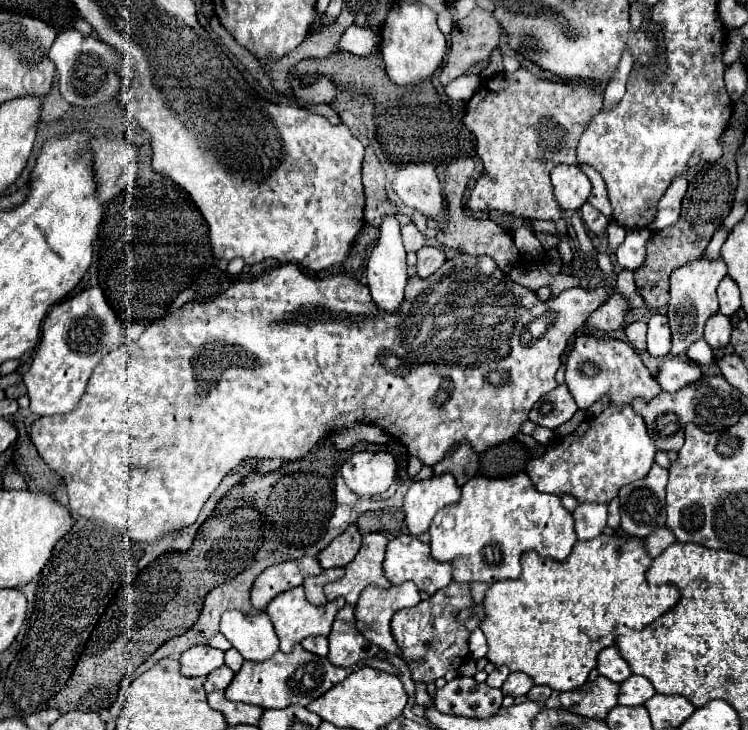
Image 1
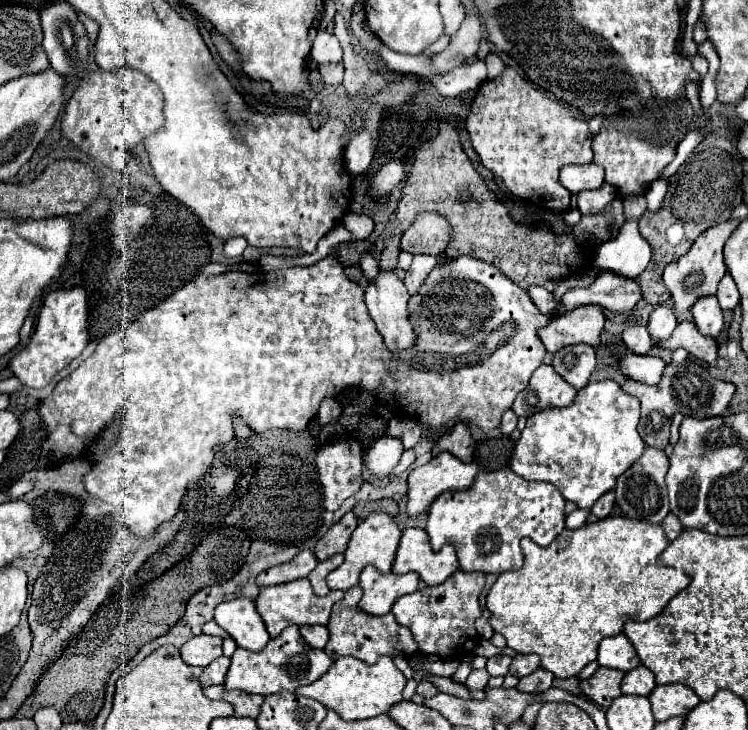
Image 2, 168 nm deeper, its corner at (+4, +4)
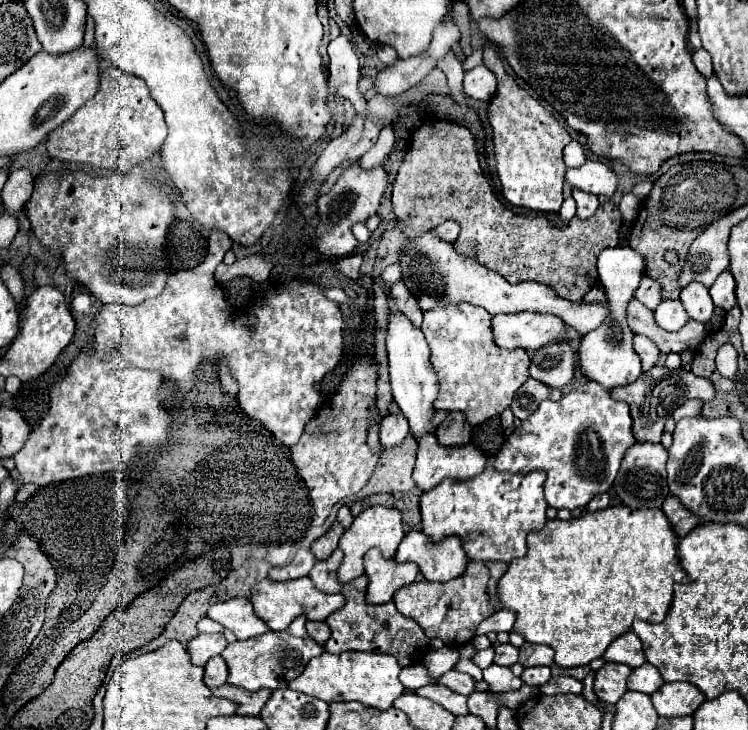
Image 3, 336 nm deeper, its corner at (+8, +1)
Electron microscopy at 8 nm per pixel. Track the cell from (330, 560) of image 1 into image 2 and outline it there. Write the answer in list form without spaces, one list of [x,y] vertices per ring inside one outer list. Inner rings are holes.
[[[346,512],[316,544],[314,548],[314,554],[318,556],[318,560],[326,560],[330,558],[332,554],[338,554],[338,552],[344,552],[346,546],[348,546],[348,540],[350,540],[350,534],[354,532],[354,528],[358,526],[358,520],[354,516],[354,512]]]

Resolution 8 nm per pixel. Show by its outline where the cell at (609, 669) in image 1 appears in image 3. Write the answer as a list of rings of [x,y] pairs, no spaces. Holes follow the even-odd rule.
[[[628,631],[628,633],[620,635],[618,639],[614,639],[612,645],[608,645],[608,649],[604,651],[602,659],[606,663],[622,663],[622,665],[628,665],[632,669],[646,663],[640,639],[632,631]]]

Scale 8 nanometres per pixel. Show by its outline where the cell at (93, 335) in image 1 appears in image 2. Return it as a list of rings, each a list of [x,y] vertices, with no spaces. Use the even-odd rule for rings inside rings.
[[[82,288],[52,290],[40,306],[36,330],[24,350],[10,360],[14,376],[30,388],[44,388],[88,344],[88,296]]]

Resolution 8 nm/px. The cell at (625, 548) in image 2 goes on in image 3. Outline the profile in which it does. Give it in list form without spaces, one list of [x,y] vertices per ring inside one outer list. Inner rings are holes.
[[[618,505],[618,507],[608,507],[600,513],[586,513],[584,517],[570,519],[568,523],[560,521],[560,519],[554,519],[554,521],[548,521],[540,533],[530,533],[528,535],[528,553],[526,553],[526,557],[512,561],[508,571],[498,581],[498,599],[502,603],[502,609],[512,609],[516,613],[516,623],[514,623],[512,631],[520,633],[528,643],[542,643],[542,645],[552,647],[556,665],[560,665],[562,669],[588,665],[590,661],[602,657],[604,649],[618,635],[630,631],[630,625],[632,625],[634,619],[660,623],[666,617],[670,601],[672,601],[672,593],[674,593],[672,587],[676,583],[684,583],[684,579],[686,579],[686,573],[680,569],[678,557],[676,557],[676,543],[678,543],[678,539],[676,539],[674,531],[672,531],[672,527],[670,527],[670,523],[668,523],[668,519],[664,517],[662,511],[632,511],[624,505]]]

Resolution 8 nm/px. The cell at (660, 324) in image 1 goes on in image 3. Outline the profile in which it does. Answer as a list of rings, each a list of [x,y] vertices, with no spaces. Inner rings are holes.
[[[662,301],[656,307],[654,317],[658,327],[664,331],[678,331],[688,321],[688,315],[684,313],[684,307],[680,305],[680,301]]]

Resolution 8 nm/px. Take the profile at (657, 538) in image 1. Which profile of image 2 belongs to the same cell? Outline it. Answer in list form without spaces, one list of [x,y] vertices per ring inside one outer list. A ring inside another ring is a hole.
[[[668,514],[668,516],[664,518],[664,522],[662,522],[662,528],[664,528],[664,532],[666,532],[668,540],[674,540],[674,538],[678,538],[678,534],[682,532],[680,520],[678,520],[674,514]]]

